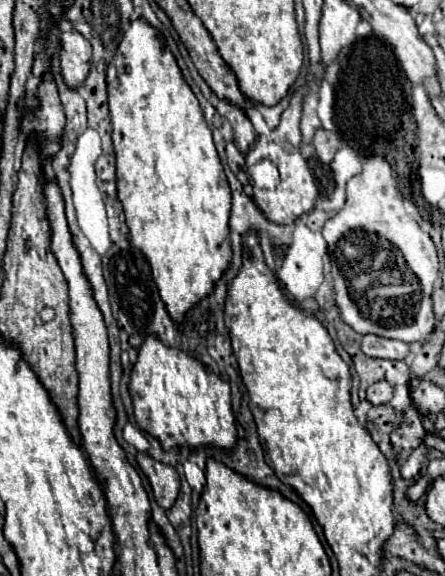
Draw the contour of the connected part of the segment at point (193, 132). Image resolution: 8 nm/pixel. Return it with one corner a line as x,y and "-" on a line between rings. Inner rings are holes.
144,19
132,21
108,65
108,103
116,151
118,199
124,207
130,243
146,257
166,311
174,325
180,325
186,313
214,291
216,281
220,281
232,263
228,229
232,193
198,99
182,79
160,33
-
114,79
118,79
118,87
112,85

